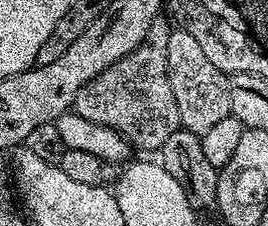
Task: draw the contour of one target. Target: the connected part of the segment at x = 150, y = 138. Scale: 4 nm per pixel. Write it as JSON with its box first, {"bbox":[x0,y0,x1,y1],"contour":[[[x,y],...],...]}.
{"bbox":[73,19,182,150],"contour":[[[165,19],[155,21],[146,40],[129,57],[112,63],[112,67],[76,91],[73,113],[92,123],[112,126],[137,148],[139,145],[142,149],[161,150],[164,139],[176,132],[182,123],[170,76],[166,74],[171,32],[172,25]]]}

